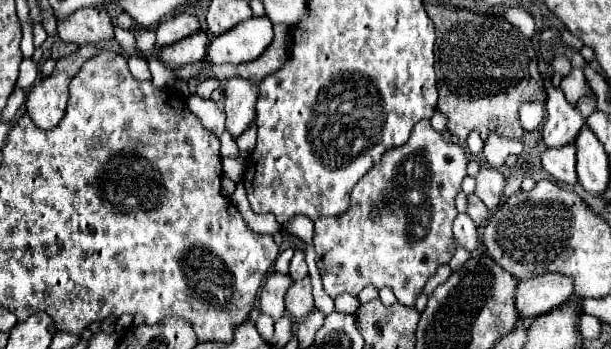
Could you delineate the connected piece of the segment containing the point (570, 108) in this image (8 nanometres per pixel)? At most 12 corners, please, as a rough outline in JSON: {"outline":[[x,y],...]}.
{"outline":[[544,58],[538,69],[547,98],[543,142],[547,148],[571,144],[585,124],[579,110],[553,88]]}

